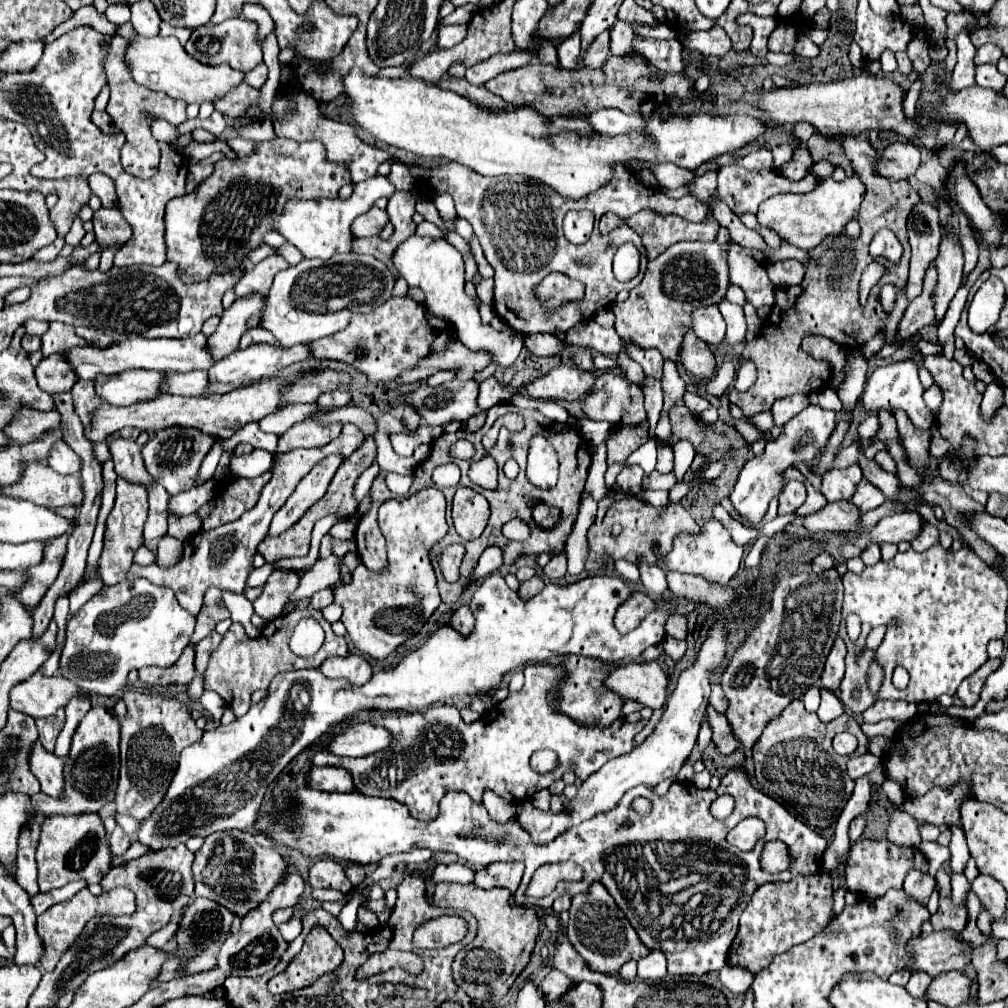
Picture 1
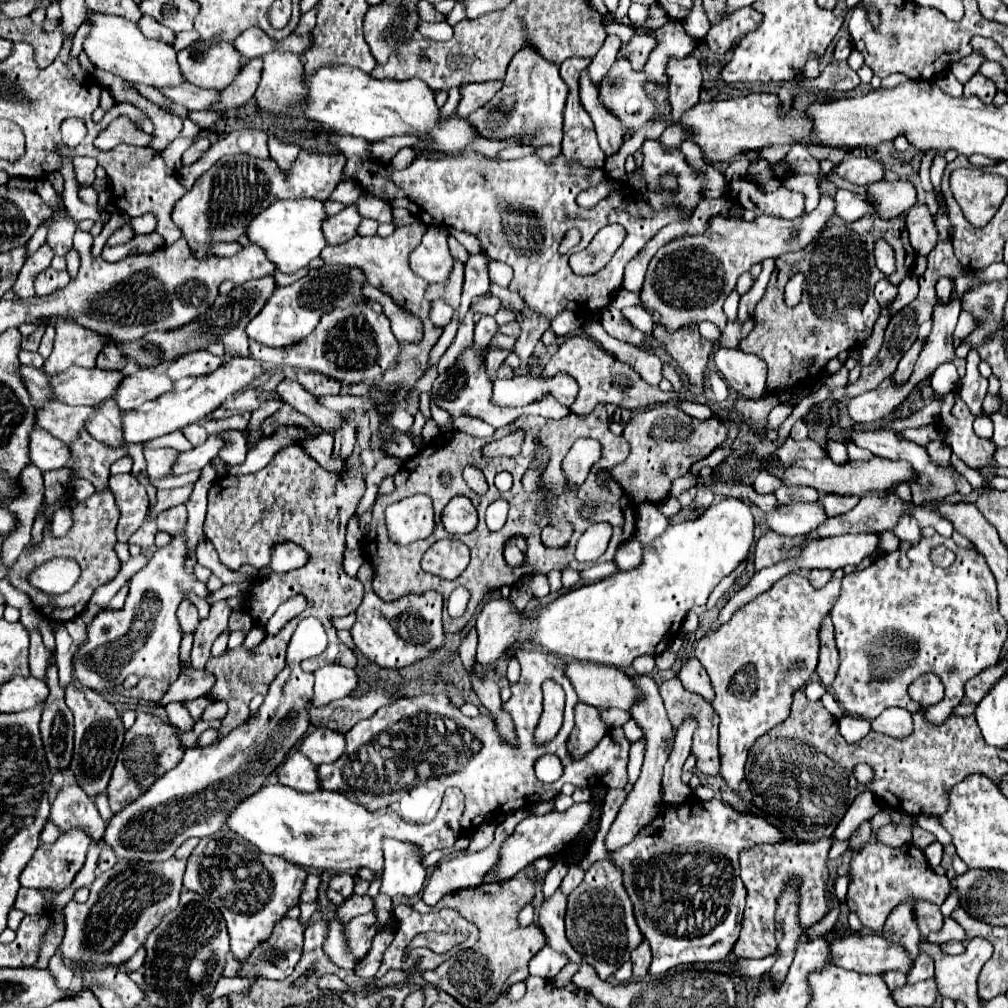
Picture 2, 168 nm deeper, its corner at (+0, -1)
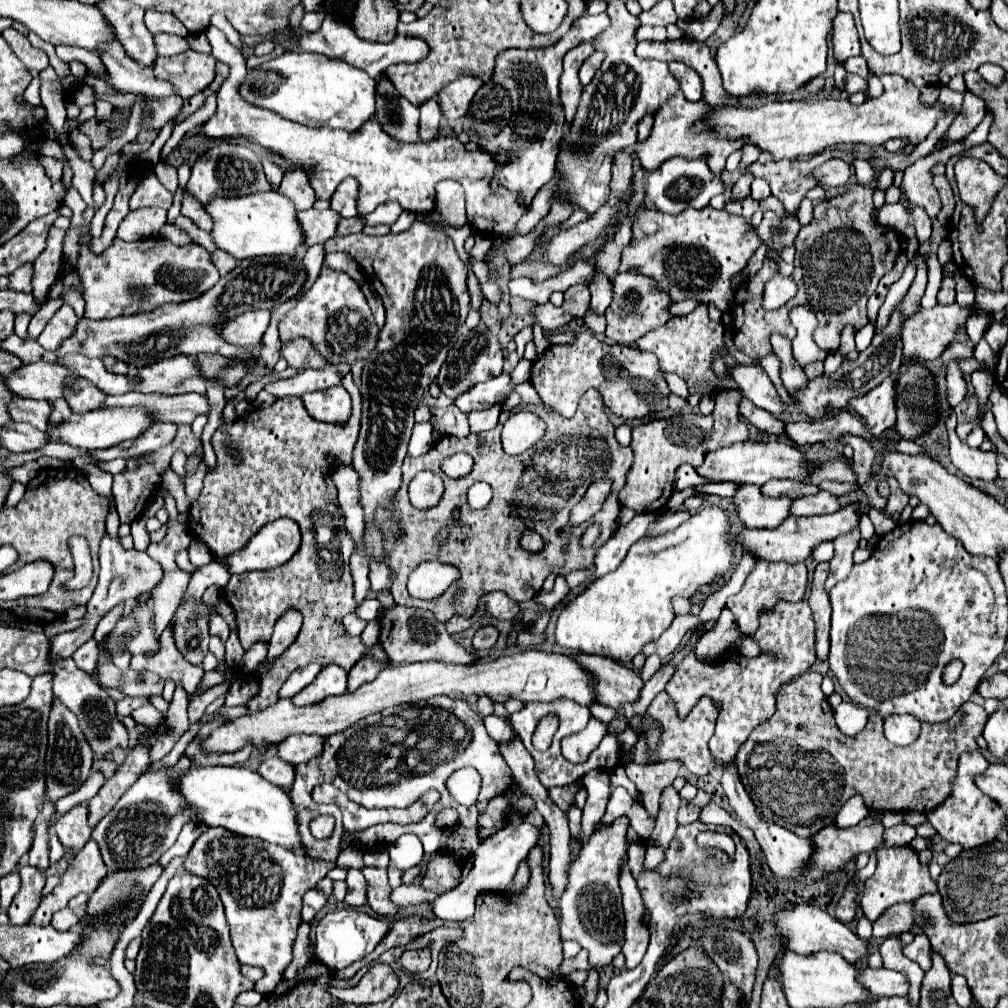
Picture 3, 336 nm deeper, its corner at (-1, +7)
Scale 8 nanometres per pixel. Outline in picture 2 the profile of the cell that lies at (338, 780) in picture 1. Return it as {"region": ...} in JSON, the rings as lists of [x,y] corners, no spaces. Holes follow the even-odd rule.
{"region":[[[294,752],[290,754],[276,770],[278,782],[294,788],[298,792],[316,792],[318,790],[318,778],[316,778],[316,768],[306,760],[302,754]]]}

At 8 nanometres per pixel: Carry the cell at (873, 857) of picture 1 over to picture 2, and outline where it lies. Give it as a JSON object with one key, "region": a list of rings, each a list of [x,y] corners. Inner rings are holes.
{"region":[[[868,842],[852,858],[850,874],[852,874],[852,882],[850,882],[850,888],[848,888],[846,904],[852,912],[858,914],[864,928],[868,928],[876,934],[884,928],[884,922],[890,916],[890,912],[896,906],[904,904],[906,900],[910,900],[910,898],[928,900],[928,902],[934,902],[934,904],[942,906],[942,902],[950,894],[948,878],[938,876],[930,868],[930,864],[926,864],[926,858],[924,858],[922,850],[912,846],[912,854],[910,854],[908,844],[900,846],[900,848],[892,848],[892,846],[886,846],[886,844]]]}

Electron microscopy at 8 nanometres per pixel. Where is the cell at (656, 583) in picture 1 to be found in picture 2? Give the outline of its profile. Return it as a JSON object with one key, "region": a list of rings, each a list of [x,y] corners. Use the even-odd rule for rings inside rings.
{"region":[[[632,536],[622,544],[622,548],[616,550],[614,562],[618,570],[626,570],[626,568],[634,568],[634,564],[638,564],[640,558],[642,558],[642,544],[638,542],[636,536]]]}

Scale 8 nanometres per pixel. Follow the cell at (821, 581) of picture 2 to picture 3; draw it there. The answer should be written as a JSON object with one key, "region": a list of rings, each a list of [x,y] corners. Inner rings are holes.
{"region":[[[827,562],[817,564],[813,582],[811,582],[811,594],[809,594],[809,606],[815,618],[815,650],[817,650],[819,660],[827,660],[827,652],[829,652],[831,604],[829,604],[829,594],[823,588],[827,574],[829,574],[829,564]]]}

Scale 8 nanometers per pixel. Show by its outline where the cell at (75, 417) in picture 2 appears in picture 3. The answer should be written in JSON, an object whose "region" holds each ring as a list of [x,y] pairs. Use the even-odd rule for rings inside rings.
{"region":[[[19,396],[9,404],[9,412],[15,422],[27,422],[39,430],[49,428],[51,410],[53,410],[53,404],[47,400],[27,400]]]}

